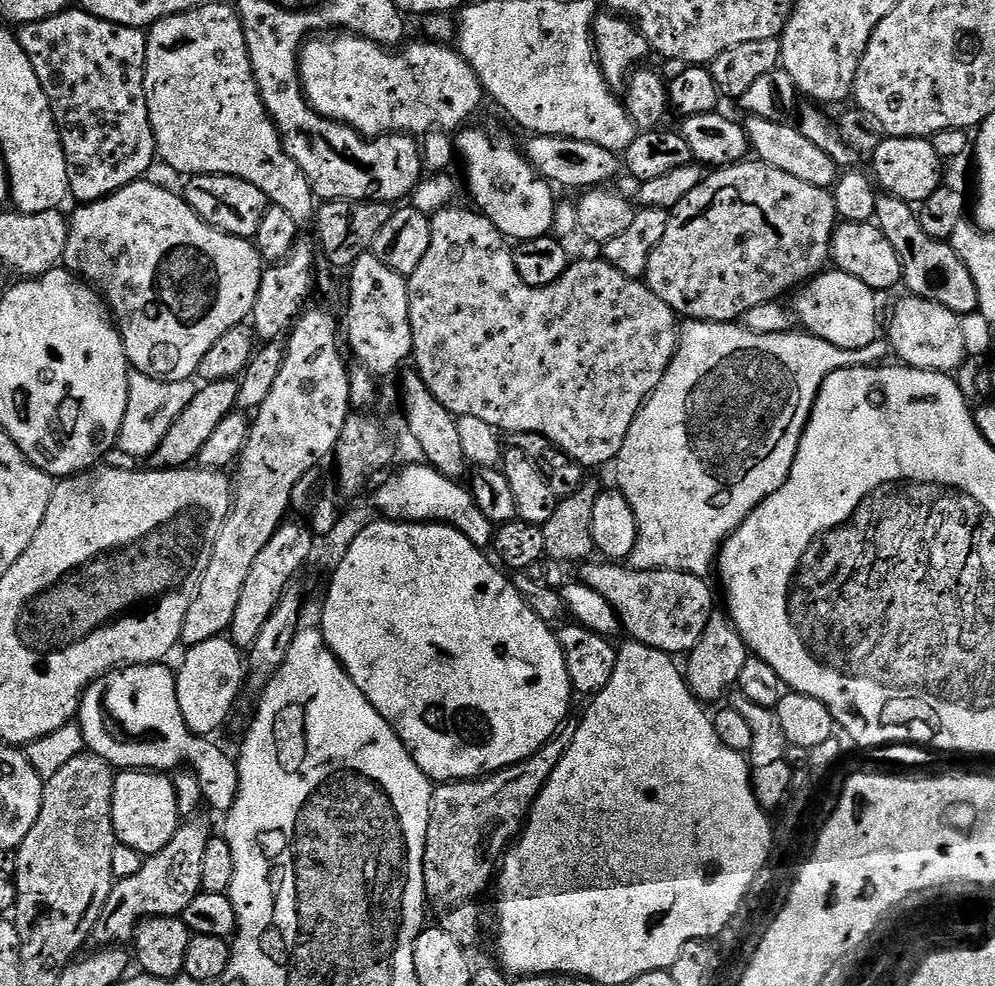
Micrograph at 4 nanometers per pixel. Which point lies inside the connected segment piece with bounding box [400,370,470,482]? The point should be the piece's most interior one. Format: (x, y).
(434, 429)

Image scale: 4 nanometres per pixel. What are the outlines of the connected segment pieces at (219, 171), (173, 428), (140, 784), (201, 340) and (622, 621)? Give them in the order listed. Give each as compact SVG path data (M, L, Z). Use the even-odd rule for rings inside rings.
M205 2L192 12L162 18L147 29L147 33L146 90L159 159L164 159L174 171L188 172L192 176L242 178L258 186L258 190L262 190L262 194L266 194L275 207L286 210L296 224L311 225L318 207L316 195L298 162L286 154L276 123L262 102L239 11L233 5L231 8L228 4Z
M235 379L216 380L203 386L205 388L193 395L192 403L184 408L180 417L170 426L170 430L164 435L164 441L152 451L150 463L153 469L169 470L195 465L202 454L202 448L213 437L214 430L222 426L227 416L233 415L240 389Z
M124 770L114 782L114 798L112 799L112 821L116 831L116 839L121 845L139 852L144 858L158 854L174 838L181 826L182 817L176 801L176 785L167 775L147 770Z
M148 178L135 180L133 184L127 184L125 188L105 200L97 200L94 204L77 207L77 212L71 213L70 216L68 250L64 255L64 264L67 271L99 292L104 303L108 305L114 323L120 329L120 337L128 355L129 365L135 371L146 374L151 380L160 380L163 384L184 384L192 375L195 377L199 373L200 363L206 358L208 351L227 332L241 327L251 317L252 309L256 307L256 299L260 294L260 283L263 281L266 265L252 240L243 240L210 226L185 202L183 195L176 193L175 196L174 193L167 192L166 189L159 188L150 181L151 179Z
M620 562L592 563L585 563L581 567L585 568L581 570L579 579L590 590L606 598L617 614L619 627L624 632L628 631L635 643L669 654L692 651L698 638L702 638L702 630L706 630L710 614L714 611L712 592L705 577L689 572L669 572L662 568L641 572Z

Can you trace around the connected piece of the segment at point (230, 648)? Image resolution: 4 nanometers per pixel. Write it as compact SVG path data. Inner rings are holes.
M221 636L191 645L182 668L177 671L179 709L193 735L209 737L218 731L232 712L246 680L246 664L237 646Z

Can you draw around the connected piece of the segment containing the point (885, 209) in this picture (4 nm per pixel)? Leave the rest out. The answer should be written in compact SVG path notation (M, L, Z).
M880 194L876 197L876 215L874 217L876 227L890 238L890 246L898 250L898 258L902 262L904 271L903 287L908 287L907 291L913 296L921 296L923 300L938 302L938 306L946 306L946 310L956 313L961 318L967 318L968 315L975 313L979 306L978 290L975 289L974 279L971 278L970 271L963 264L962 258L959 257L951 243L935 240L922 230L922 222L918 215L917 209L913 205L907 204L902 198L891 194Z

